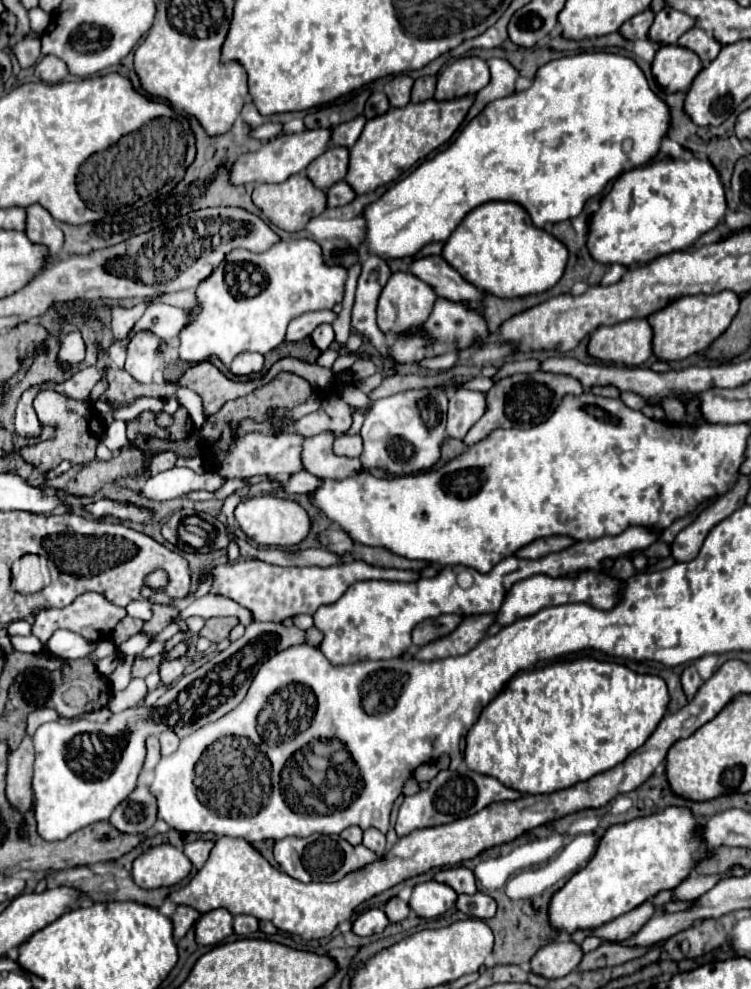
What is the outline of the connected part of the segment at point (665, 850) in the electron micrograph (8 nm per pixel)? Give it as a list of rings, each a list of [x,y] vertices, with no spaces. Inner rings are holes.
[[[666,808],[658,814],[634,818],[624,824],[610,826],[606,834],[600,838],[596,854],[590,858],[590,862],[578,870],[558,892],[554,892],[548,916],[552,928],[556,928],[562,934],[574,934],[578,930],[590,930],[598,928],[606,922],[612,922],[614,918],[634,910],[642,902],[650,900],[660,890],[674,890],[692,870],[694,862],[708,854],[708,848],[704,842],[696,838],[696,830],[700,828],[698,818],[688,808]]]

